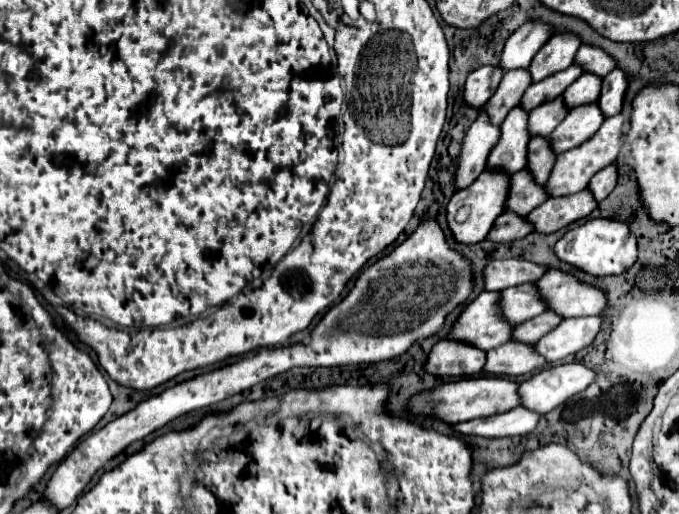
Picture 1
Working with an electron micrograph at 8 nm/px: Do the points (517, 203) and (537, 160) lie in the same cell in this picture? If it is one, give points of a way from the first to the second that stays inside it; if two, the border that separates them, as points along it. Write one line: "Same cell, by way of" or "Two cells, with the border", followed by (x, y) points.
Two cells, with the border (526, 167), (528, 168), (529, 174), (532, 174), (533, 182), (538, 183), (538, 185), (544, 186)

